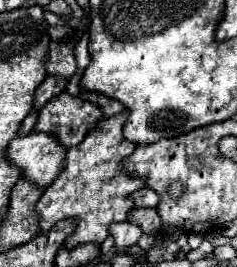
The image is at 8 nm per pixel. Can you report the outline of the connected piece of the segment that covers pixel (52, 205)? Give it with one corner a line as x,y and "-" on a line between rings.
123,110
117,116
99,120
99,124
95,124
95,128
89,130
89,134
79,146
67,150
63,170
45,188
43,196
35,204
41,232
51,230
53,224
59,220
67,220
67,218
77,220
75,232
65,242
67,250
73,250
75,246
87,242
101,244
109,236
107,226
113,222
123,222
127,218
127,212
133,208
129,194
143,186
141,180
127,178
127,174
121,172
121,158
125,158
129,152
137,148
123,138
121,128
125,120
127,120
127,110

